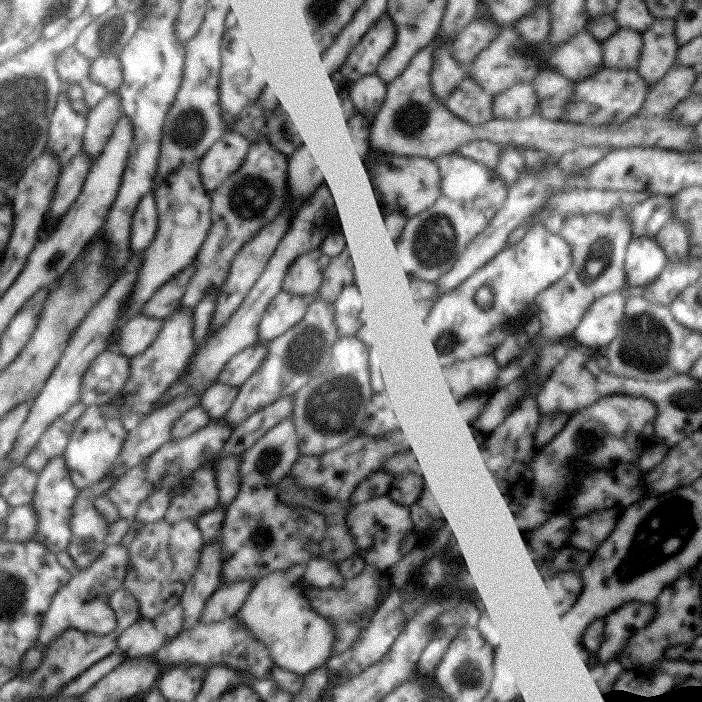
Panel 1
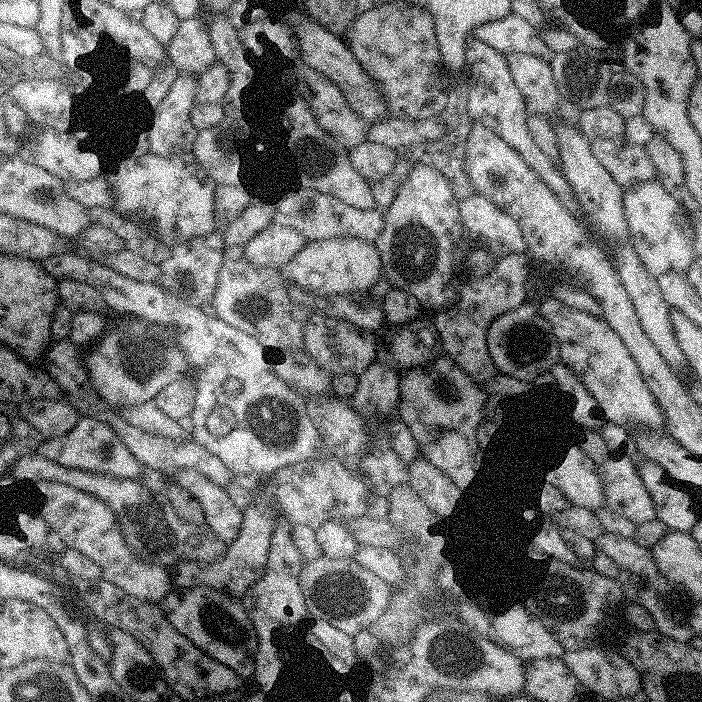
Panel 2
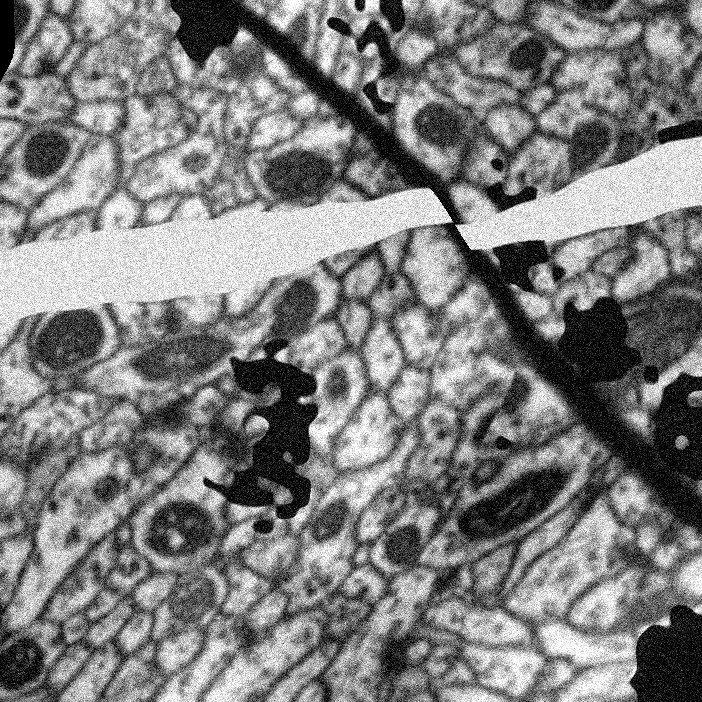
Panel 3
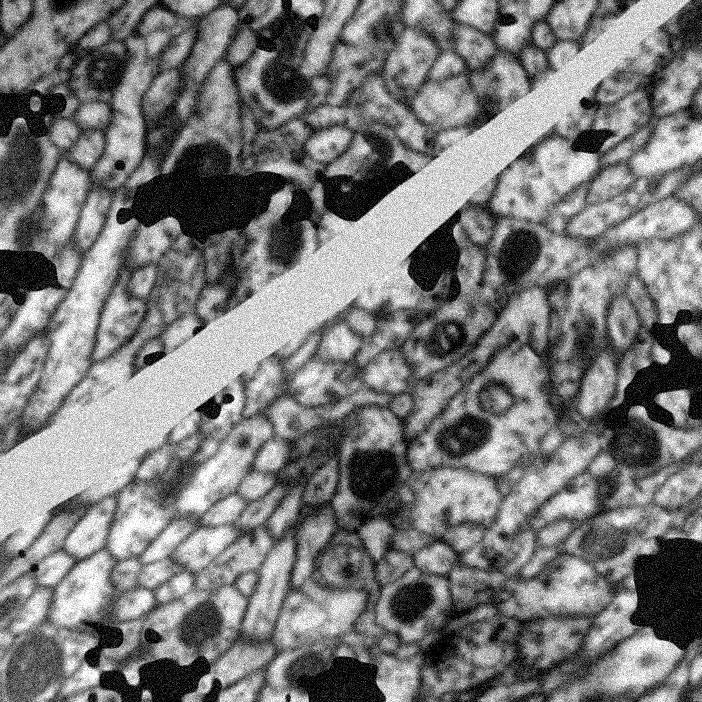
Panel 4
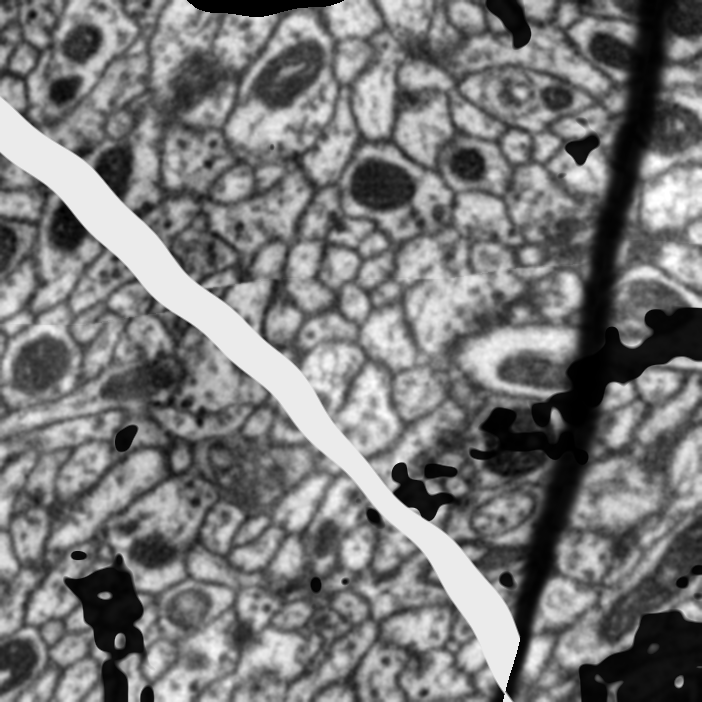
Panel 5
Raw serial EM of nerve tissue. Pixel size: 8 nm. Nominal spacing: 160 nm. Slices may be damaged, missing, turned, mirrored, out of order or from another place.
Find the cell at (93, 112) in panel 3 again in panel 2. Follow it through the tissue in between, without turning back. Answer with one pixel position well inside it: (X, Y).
(604, 122)

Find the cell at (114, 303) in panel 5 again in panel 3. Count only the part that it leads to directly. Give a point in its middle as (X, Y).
(201, 303)

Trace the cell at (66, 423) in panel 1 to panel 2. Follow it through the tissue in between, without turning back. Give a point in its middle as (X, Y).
(673, 507)

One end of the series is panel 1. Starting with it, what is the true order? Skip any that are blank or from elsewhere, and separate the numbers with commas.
1, 4, 2, 3, 5

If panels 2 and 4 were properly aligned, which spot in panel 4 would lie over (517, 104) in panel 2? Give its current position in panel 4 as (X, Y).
(164, 94)

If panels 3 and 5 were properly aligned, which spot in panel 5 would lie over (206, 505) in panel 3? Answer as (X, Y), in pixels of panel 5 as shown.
(191, 524)

